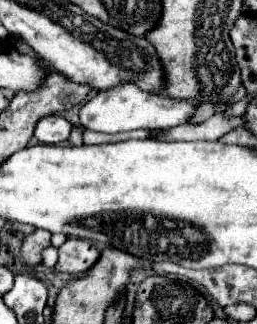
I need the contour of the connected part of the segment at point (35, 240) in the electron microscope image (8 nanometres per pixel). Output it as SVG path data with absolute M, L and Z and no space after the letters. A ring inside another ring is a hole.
M34 230L22 242L22 258L28 266L36 266L42 260L42 250L50 246L50 232Z

